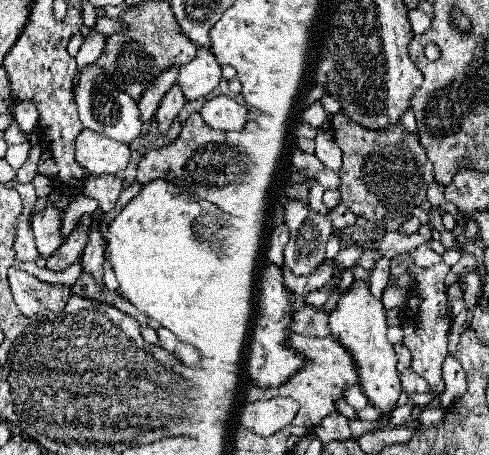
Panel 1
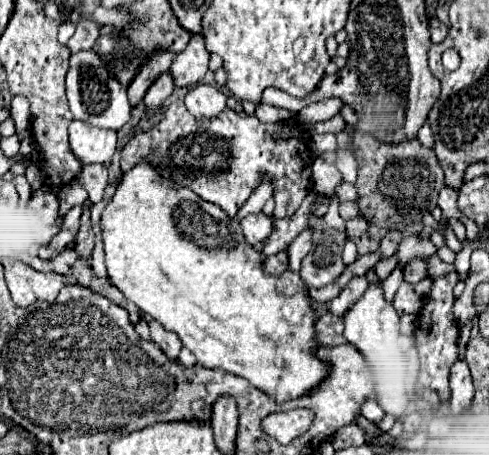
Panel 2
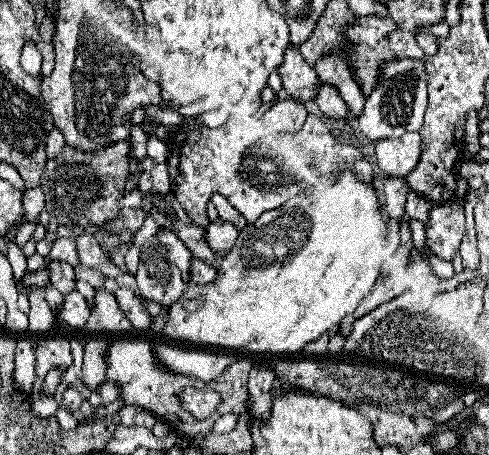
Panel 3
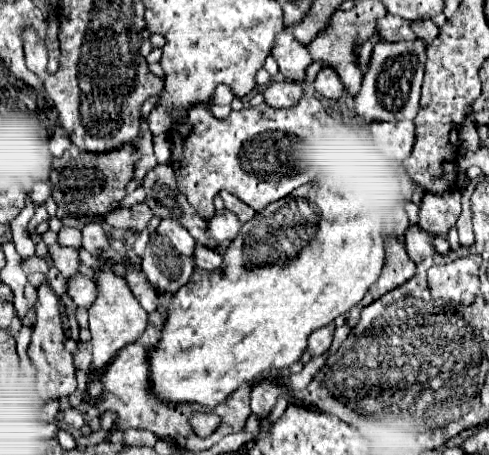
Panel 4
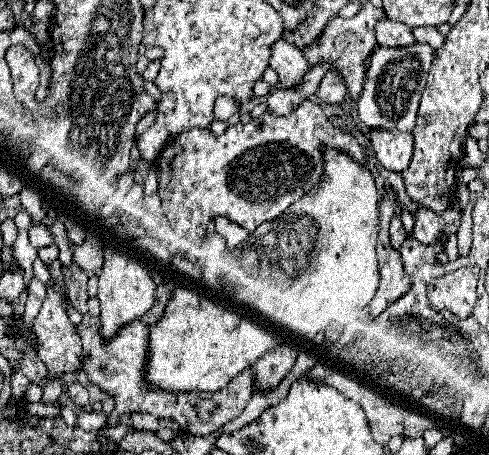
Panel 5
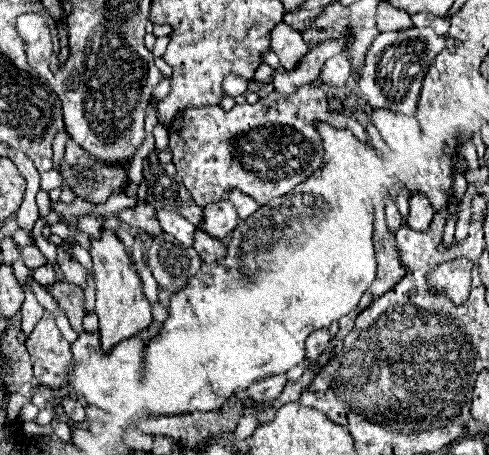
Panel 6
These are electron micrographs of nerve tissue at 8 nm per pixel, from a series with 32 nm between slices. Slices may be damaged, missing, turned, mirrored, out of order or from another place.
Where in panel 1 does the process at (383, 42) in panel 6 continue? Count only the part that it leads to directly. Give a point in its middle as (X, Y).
(103, 108)

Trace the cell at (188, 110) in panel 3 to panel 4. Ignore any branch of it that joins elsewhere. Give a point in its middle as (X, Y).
(223, 95)

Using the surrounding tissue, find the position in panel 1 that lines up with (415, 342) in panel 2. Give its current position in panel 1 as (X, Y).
(405, 333)

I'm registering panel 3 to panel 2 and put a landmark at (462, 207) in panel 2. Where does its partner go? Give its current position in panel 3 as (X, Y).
(19, 214)

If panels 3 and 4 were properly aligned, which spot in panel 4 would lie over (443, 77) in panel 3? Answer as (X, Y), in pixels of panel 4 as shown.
(439, 64)

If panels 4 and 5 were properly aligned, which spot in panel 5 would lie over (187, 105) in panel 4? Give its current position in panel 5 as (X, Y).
(181, 126)

